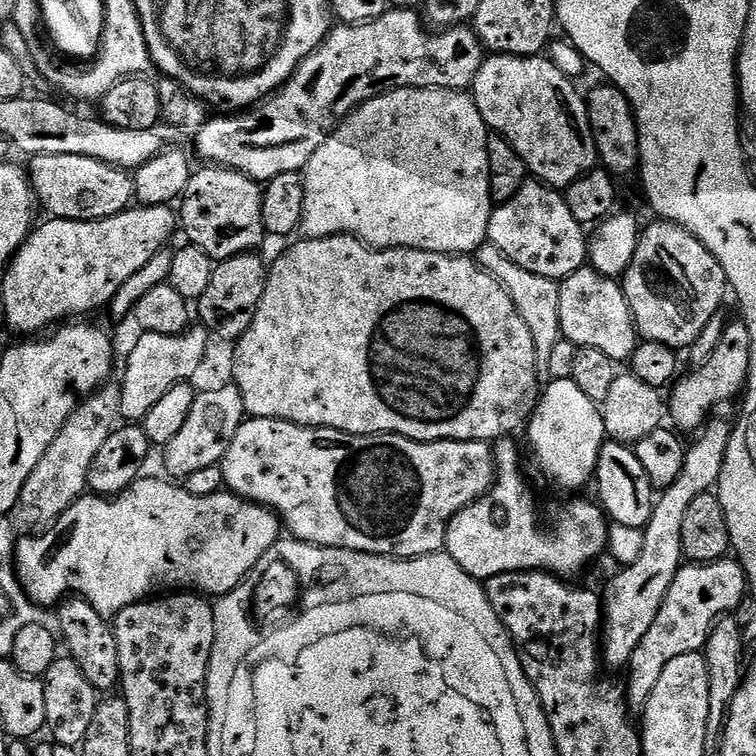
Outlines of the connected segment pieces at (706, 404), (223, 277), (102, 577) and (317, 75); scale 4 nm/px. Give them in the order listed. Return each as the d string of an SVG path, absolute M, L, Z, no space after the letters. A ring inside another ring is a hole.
M736 318L729 322L722 334L722 342L718 342L711 358L691 370L693 372L689 376L681 375L671 385L672 397L669 395L666 400L667 415L681 433L695 433L703 428L719 409L716 408L719 404L734 399L736 395L737 399L745 391L750 370L750 330L746 330L743 319Z
M243 252L240 256L231 256L229 260L221 260L213 267L210 286L206 286L206 294L198 301L200 307L199 323L207 328L213 337L235 342L246 334L246 330L254 322L254 314L262 302L262 294L266 290L269 265L264 264L260 254Z
M168 478L163 479L138 479L125 492L120 492L111 498L85 494L73 502L51 527L41 531L44 532L41 536L28 536L25 540L23 537L15 545L15 569L25 594L29 596L32 602L41 608L51 609L53 606L59 605L69 594L75 594L88 600L90 606L94 606L94 610L98 610L98 614L102 614L106 618L115 618L122 610L126 610L126 606L137 604L139 600L155 597L165 590L183 590L185 593L199 594L205 598L219 598L235 593L236 587L239 589L243 585L244 579L252 575L254 566L260 561L262 554L266 554L266 550L273 548L276 541L281 539L282 521L280 517L272 509L255 504L252 500L244 500L241 496L236 496L227 490L209 496L195 496L187 492L179 483Z
M389 7L377 20L364 24L337 23L320 47L296 68L287 84L277 88L271 96L259 104L237 111L235 114L216 114L194 134L196 152L201 161L212 166L233 168L246 174L251 180L267 182L278 174L300 172L310 162L314 150L326 142L326 138L355 108L370 102L384 92L399 88L454 88L471 89L480 65L486 59L486 49L479 36L468 26L448 26L443 30L427 32L420 25L419 11L410 8Z

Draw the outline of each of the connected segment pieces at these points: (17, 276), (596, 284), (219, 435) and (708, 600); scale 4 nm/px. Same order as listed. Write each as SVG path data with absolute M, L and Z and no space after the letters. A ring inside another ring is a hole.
M159 204L153 208L132 206L116 216L108 216L105 220L48 218L45 221L45 224L41 223L27 242L16 251L16 257L3 273L4 316L14 331L28 332L24 334L40 334L43 333L40 332L43 328L51 329L61 322L87 317L84 316L87 312L92 312L103 304L104 307L111 305L122 282L134 278L134 274L138 274L138 270L142 270L142 266L146 266L146 262L150 262L154 254L165 251L167 244L164 243L178 232L177 213L166 204Z
M585 266L559 281L560 334L577 348L602 350L617 362L631 361L638 343L636 323L626 302L626 294L619 279L604 276L591 266Z
M228 382L221 388L210 389L209 392L201 391L190 410L190 418L186 418L182 430L178 430L178 435L163 449L164 464L169 472L167 475L183 478L203 470L206 466L220 464L226 450L230 450L230 442L234 442L234 434L238 434L238 426L245 419L242 394L236 389L235 383Z
M735 559L715 560L712 564L688 562L680 567L674 582L670 582L670 590L666 590L666 598L662 602L662 610L658 610L658 618L654 618L654 626L646 630L642 642L638 642L638 650L634 650L628 663L626 703L629 709L643 709L662 670L666 670L674 658L682 658L682 654L691 652L703 653L704 644L710 638L717 619L727 617L745 603L747 590L746 569Z

